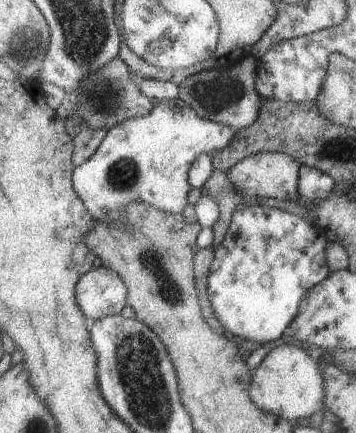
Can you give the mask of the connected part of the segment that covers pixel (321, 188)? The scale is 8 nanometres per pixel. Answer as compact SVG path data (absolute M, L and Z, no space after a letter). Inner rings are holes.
M302 165L300 167L299 193L304 200L326 200L333 195L338 185L336 179L320 169Z

